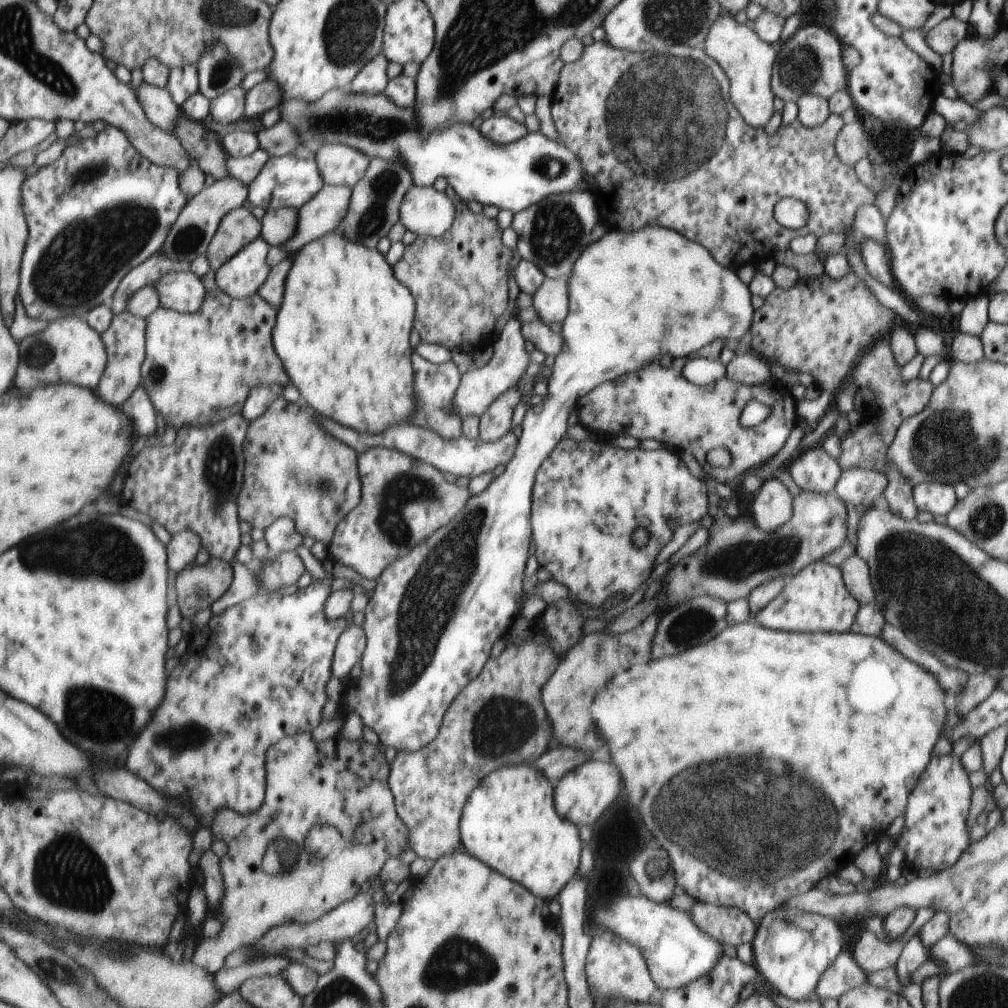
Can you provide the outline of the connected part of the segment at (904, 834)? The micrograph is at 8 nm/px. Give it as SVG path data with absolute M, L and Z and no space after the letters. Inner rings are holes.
M952 752L932 759L912 791L904 826L895 843L905 852L906 862L909 862L912 871L928 868L937 873L950 868L970 846L970 828L966 824L966 814L970 814L972 806L972 788L966 769L956 755Z

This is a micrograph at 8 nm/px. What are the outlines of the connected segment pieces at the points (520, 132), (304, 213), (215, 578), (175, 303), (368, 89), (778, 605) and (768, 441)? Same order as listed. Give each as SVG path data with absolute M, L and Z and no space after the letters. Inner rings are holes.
M508 115L495 116L485 120L479 127L482 136L496 144L510 144L524 138L528 134L524 123L520 123Z
M326 185L314 200L300 208L298 234L284 244L291 258L311 242L334 233L351 211L354 191L348 185Z
M211 557L203 566L198 566L195 563L188 566L176 578L176 588L181 612L184 616L193 620L198 612L210 608L214 602L218 602L230 590L230 586L234 584L234 568L227 560Z
M174 271L168 272L166 276L162 276L156 281L158 292L160 292L161 306L174 309L186 314L196 314L204 308L208 299L208 290L210 287L202 281L202 277L191 271Z
M378 54L376 58L372 58L360 70L360 74L351 84L350 89L356 94L380 94L380 92L385 92L389 82L386 68L388 68L387 58Z
M820 561L808 564L798 574L787 579L776 598L752 618L766 628L778 631L846 633L855 622L858 608L858 601L844 584L840 567Z
M674 360L670 368L652 364L652 368L644 368L644 372L628 372L619 379L594 387L576 404L578 423L588 431L594 428L598 432L632 436L640 441L654 438L661 443L670 442L677 451L690 452L708 476L722 484L738 484L738 476L742 477L746 470L766 462L782 450L796 424L796 399L784 386L778 386L774 378L760 386L752 386L724 376L698 386L684 378L682 366L682 360ZM752 400L768 404L770 416L754 428L744 428L740 416ZM718 447L729 451L732 462L728 467L716 467L706 460L708 452Z

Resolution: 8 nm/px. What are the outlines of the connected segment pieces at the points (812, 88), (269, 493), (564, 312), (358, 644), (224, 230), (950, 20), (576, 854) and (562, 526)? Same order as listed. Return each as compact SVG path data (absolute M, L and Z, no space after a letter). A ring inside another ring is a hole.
M816 24L799 27L790 40L780 44L778 62L775 63L774 78L771 80L772 89L776 96L784 102L794 102L802 94L816 94L828 100L830 96L847 90L850 78L846 78L846 69L842 64L842 48L834 32L824 30Z
M283 397L278 399L264 416L251 423L246 439L244 450L248 464L246 482L240 495L241 519L266 531L278 520L290 517L297 522L298 530L304 536L320 540L329 547L335 539L338 527L360 506L361 499L358 452L352 446L344 444L344 454L338 454L334 450L334 442L336 438L328 436L320 428L305 401L292 403Z
M545 278L532 299L532 306L544 324L550 326L554 322L565 323L571 308L570 289L566 279Z
M352 625L344 632L339 642L334 661L334 676L346 678L363 660L367 650L367 636L363 627Z
M239 208L228 214L223 220L223 224L220 224L220 230L216 234L216 238L212 241L211 247L207 257L210 259L210 264L215 272L219 271L224 264L226 264L236 255L240 254L244 248L248 247L248 244L252 244L254 240L263 236L263 219L256 218L256 214L249 208Z
M950 16L924 34L926 44L934 52L944 56L952 52L966 38L966 22L958 22L955 16Z
M510 764L484 776L464 805L459 830L463 850L479 857L484 864L496 868L496 872L504 872L504 876L508 876L510 880L532 888L532 892L536 892L536 896L544 900L554 898L570 882L580 864L582 844L578 828L571 821L558 816L556 808L552 810L550 780L535 765Z
M564 438L551 456L540 464L536 472L535 498L532 507L532 532L535 532L534 554L539 566L546 568L552 579L570 590L570 598L580 605L600 608L616 594L632 596L648 580L654 568L654 558L668 544L674 528L686 522L700 521L708 512L708 486L696 480L684 462L672 451L659 448L656 452L641 447L632 450L614 448L604 442L574 441ZM638 528L646 528L650 538L644 548L632 544L632 534Z

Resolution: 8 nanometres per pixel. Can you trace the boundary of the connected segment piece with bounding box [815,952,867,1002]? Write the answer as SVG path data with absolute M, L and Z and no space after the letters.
M840 952L838 958L824 970L815 988L818 999L839 999L842 994L862 986L867 982L867 972L864 972L850 952Z

